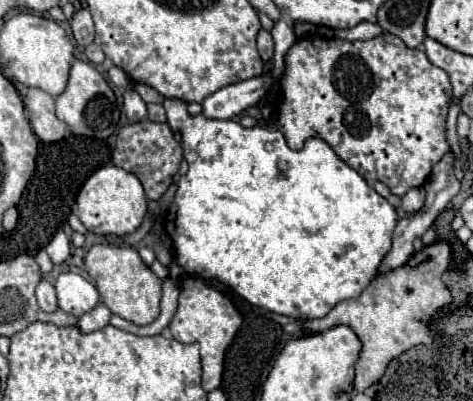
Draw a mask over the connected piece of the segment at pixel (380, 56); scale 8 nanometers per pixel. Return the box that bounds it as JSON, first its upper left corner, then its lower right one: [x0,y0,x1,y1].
[276,34,452,198]

